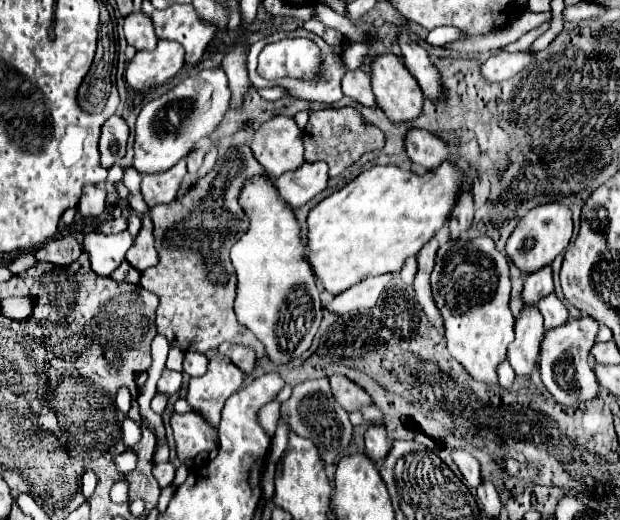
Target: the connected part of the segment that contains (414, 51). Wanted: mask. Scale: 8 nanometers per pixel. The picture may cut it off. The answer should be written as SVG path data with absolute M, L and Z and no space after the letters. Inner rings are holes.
M400 30L398 34L400 46L402 46L402 56L406 68L412 72L412 76L418 80L420 88L424 94L428 94L432 100L442 98L442 86L440 86L440 76L434 68L434 64L428 58L428 52L414 42L406 30Z

